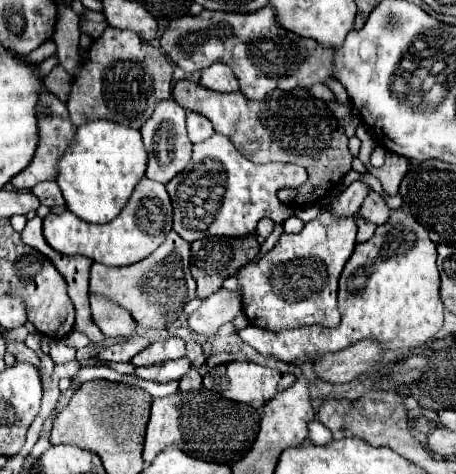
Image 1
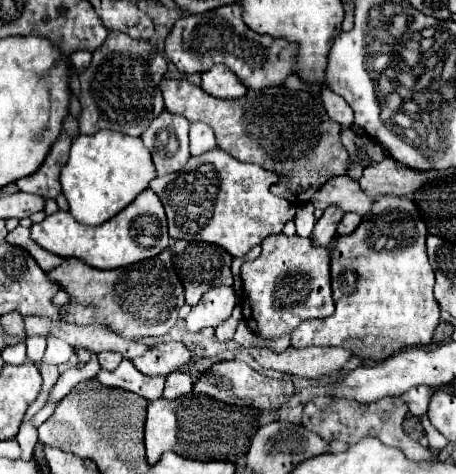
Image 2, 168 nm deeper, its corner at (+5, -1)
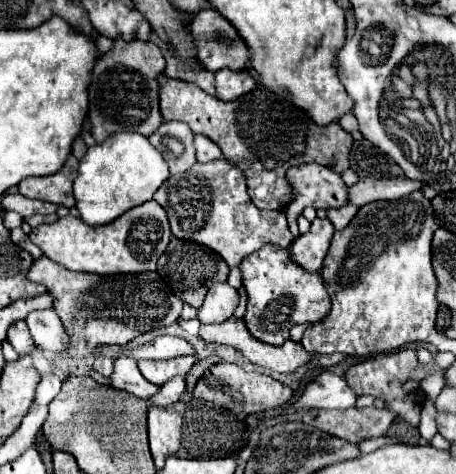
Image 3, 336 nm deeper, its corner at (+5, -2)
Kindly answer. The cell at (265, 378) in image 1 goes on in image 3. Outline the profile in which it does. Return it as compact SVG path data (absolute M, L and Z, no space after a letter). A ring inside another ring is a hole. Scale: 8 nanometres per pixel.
M218 363L212 365L196 383L194 387L194 397L204 399L204 401L212 401L224 409L230 409L234 413L260 413L260 411L268 411L274 407L284 405L290 397L292 397L292 389L276 379L272 379L270 375L262 375L262 373L248 373L238 365L232 363Z

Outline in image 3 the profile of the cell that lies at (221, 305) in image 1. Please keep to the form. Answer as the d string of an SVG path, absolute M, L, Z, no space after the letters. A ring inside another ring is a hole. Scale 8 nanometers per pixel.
M214 283L214 287L210 287L202 307L198 309L198 321L202 325L222 323L232 317L236 305L238 305L238 291L234 287L230 287L228 283Z

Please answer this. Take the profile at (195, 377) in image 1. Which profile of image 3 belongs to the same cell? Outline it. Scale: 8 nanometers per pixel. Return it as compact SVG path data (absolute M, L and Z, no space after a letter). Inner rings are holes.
M174 377L160 387L158 395L154 395L154 399L150 399L150 403L158 405L158 407L170 407L184 395L184 391L186 391L184 377Z

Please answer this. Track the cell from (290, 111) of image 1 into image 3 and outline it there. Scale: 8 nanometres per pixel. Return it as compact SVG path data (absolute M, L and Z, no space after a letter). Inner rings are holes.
M160 75L158 83L162 117L166 121L184 121L194 133L210 137L222 149L224 159L246 173L250 199L262 209L282 209L292 203L294 187L286 179L290 167L320 163L336 173L348 169L348 153L352 147L348 131L344 131L338 123L324 127L316 125L306 111L294 107L288 99L282 99L264 87L256 87L248 95L226 103L204 93L194 83L170 79L166 75Z

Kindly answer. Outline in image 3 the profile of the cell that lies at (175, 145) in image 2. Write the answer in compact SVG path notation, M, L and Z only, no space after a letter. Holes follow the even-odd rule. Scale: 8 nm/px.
M162 121L162 125L148 137L148 141L162 153L170 173L182 173L194 165L194 133L182 121Z

